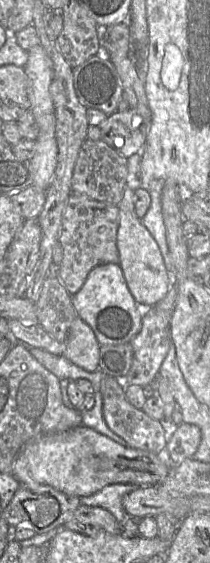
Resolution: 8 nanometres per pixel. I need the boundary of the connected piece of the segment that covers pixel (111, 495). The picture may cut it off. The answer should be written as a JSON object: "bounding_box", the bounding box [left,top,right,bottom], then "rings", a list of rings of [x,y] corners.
{"bounding_box":[80,483,138,525],"rings":[[[130,483],[110,484],[92,495],[80,497],[80,504],[107,509],[122,525],[125,524],[127,520],[134,519],[125,510],[123,499],[131,491],[138,488],[137,485]]]}

